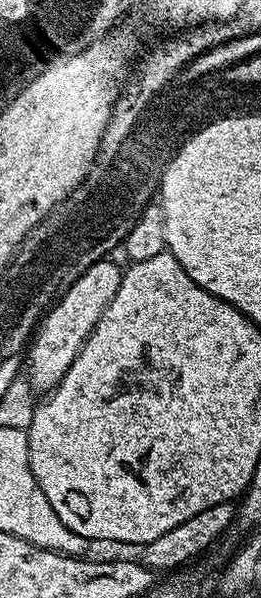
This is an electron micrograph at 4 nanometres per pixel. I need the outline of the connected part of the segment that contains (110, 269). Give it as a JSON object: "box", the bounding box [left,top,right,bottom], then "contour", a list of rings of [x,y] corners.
{"box":[25,259,123,391],"contour":[[[102,259],[92,263],[75,282],[62,290],[61,296],[39,321],[25,357],[25,377],[27,373],[33,388],[50,391],[59,384],[73,359],[77,359],[81,347],[91,338],[91,332],[97,327],[105,307],[113,295],[117,295],[122,278],[123,269],[120,266],[115,266],[111,259]]]}

